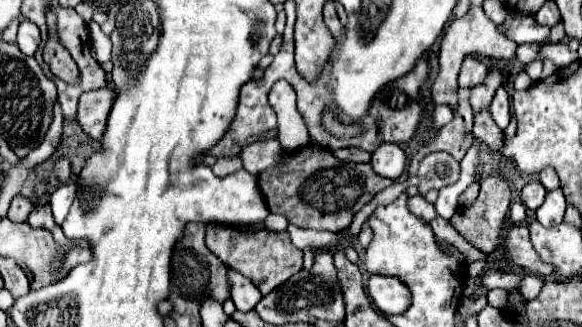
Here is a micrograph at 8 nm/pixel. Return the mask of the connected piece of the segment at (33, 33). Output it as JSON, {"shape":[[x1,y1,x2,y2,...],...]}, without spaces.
{"shape":[[22,18,22,22,20,22,16,44,28,56,32,56,40,44,40,30,34,26,34,22,28,22,28,18]]}

